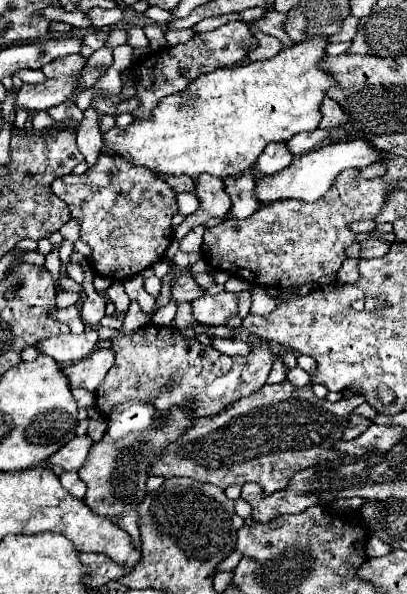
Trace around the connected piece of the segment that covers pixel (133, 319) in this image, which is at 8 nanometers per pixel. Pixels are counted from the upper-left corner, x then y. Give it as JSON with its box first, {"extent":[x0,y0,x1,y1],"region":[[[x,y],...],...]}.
{"extent":[119,300,151,333],"region":[[[133,300],[130,302],[129,309],[126,313],[126,318],[119,332],[131,333],[132,331],[148,324],[151,317],[151,315],[143,313],[140,310],[138,302]]]}

